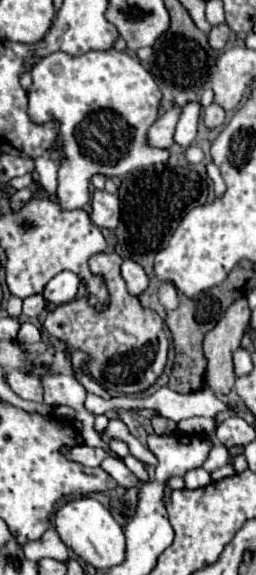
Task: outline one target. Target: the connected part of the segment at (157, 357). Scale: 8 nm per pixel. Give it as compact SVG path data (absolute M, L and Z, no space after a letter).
M96 253L90 257L90 271L94 275L102 275L104 285L110 293L110 301L104 309L96 311L84 297L78 297L70 303L54 307L46 321L44 329L48 335L64 341L74 351L84 351L88 361L84 367L92 375L96 383L100 383L110 395L134 395L158 379L164 371L166 355L168 355L168 339L164 333L164 321L152 309L140 305L136 297L132 297L126 289L126 283L120 275L120 255L116 253Z

